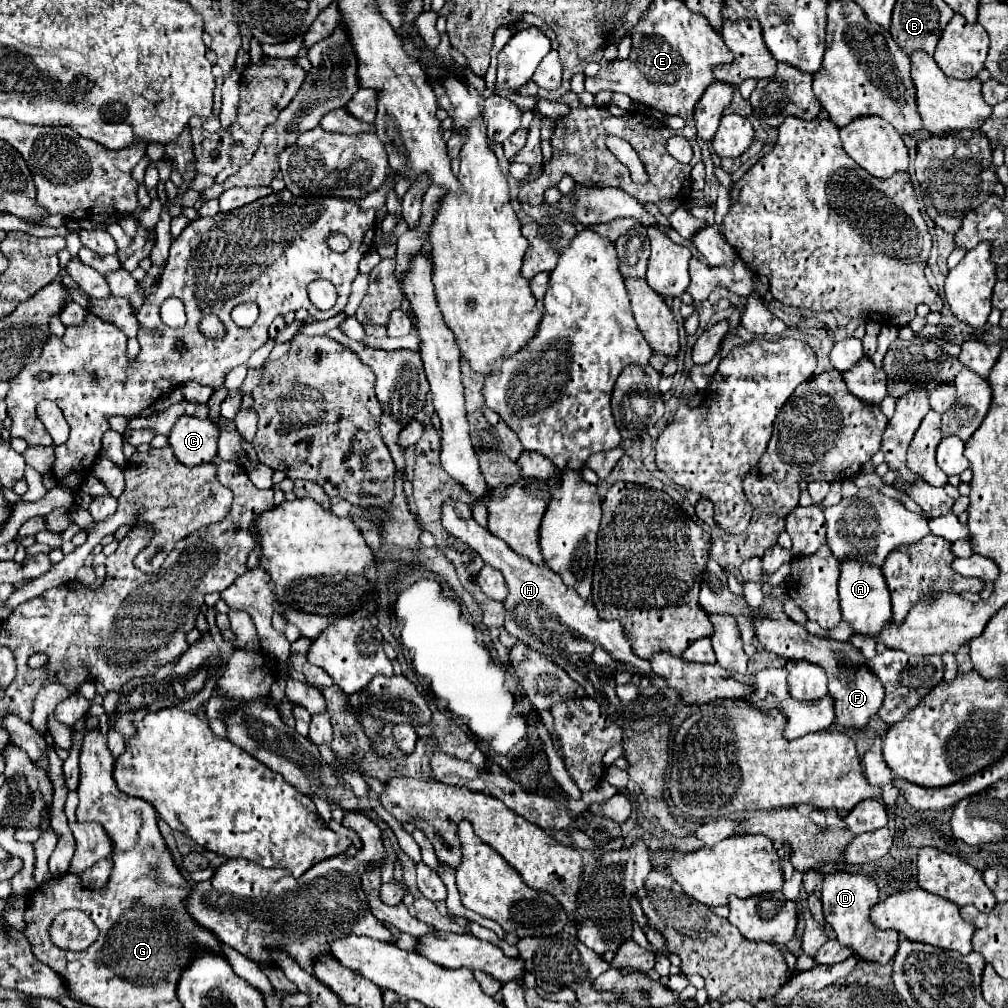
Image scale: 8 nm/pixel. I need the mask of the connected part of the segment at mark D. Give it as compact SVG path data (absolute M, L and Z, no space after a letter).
M831 873L825 875L823 891L821 891L821 903L827 925L835 931L835 937L843 947L849 947L855 957L867 963L887 965L899 947L899 933L895 931L881 931L875 929L869 923L869 909L879 901L879 889L877 883L863 875L851 875L851 873Z

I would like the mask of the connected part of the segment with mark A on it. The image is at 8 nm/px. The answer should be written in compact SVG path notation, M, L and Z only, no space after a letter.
M845 559L841 563L839 601L841 601L843 621L847 621L853 627L853 635L877 637L881 633L881 629L891 621L889 589L887 589L887 583L885 583L883 573L881 573L879 567Z

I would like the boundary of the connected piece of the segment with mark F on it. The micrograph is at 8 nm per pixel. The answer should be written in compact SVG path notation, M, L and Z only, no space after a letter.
M765 599L765 611L769 611L767 617L763 617L763 619L753 617L755 633L757 633L759 641L763 643L763 647L769 653L789 657L789 659L805 659L805 661L811 661L811 663L819 665L821 669L825 669L825 673L829 677L829 695L835 701L835 723L843 725L843 727L863 729L869 723L869 719L881 709L885 689L879 683L879 679L865 665L861 665L861 659L863 659L861 653L851 643L827 641L821 637L811 639L809 633L805 631L805 627L793 623L785 613L779 613L773 619L773 601L771 599Z

